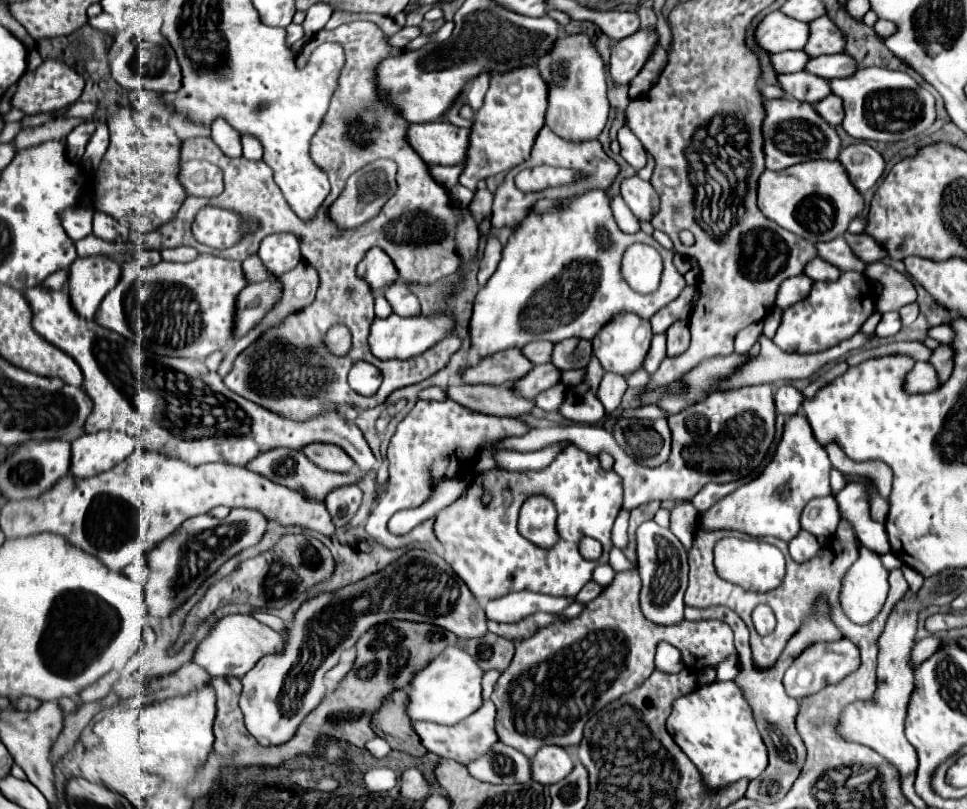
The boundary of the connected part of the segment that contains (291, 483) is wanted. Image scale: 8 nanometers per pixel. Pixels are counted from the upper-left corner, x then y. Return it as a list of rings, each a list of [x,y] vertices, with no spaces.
[[[278,447],[278,449],[270,449],[266,453],[260,453],[258,457],[254,457],[246,469],[260,473],[262,477],[268,477],[270,481],[276,481],[280,485],[286,485],[290,489],[302,489],[304,493],[318,497],[320,501],[324,501],[324,493],[328,493],[328,489],[334,489],[334,485],[348,485],[352,483],[350,475],[344,473],[330,473],[320,469],[318,465],[314,465],[302,451],[296,449],[286,449],[286,447]]]

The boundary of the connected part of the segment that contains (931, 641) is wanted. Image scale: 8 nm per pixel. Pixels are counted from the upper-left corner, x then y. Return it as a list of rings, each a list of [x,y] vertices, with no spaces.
[[[930,635],[930,637],[924,637],[920,639],[916,645],[914,645],[914,651],[912,651],[912,661],[916,665],[920,665],[922,661],[926,661],[932,653],[936,653],[940,647],[942,647],[944,639],[936,637],[936,635]]]

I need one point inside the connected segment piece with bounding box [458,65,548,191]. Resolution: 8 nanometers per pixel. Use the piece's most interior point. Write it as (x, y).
(501, 136)

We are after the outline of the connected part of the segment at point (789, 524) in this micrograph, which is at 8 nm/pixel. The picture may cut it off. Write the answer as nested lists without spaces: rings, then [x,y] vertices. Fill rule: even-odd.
[[[794,413],[786,419],[782,439],[764,471],[704,511],[700,515],[700,527],[708,531],[736,529],[752,537],[776,537],[788,543],[800,533],[800,513],[806,503],[830,495],[830,469],[828,453],[814,439],[808,419],[802,413]]]

